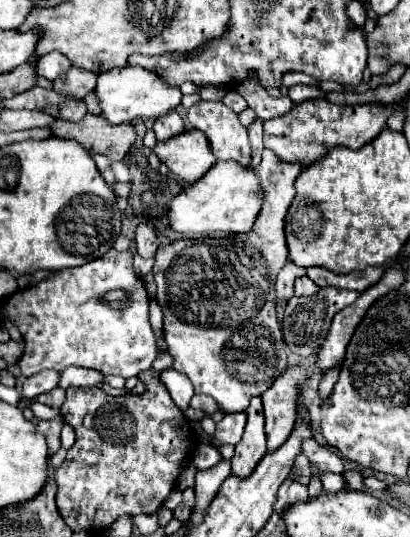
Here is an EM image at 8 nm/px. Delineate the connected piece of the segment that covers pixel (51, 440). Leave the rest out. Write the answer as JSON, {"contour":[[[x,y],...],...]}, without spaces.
{"contour":[[[58,416],[54,420],[38,420],[38,418],[32,418],[32,424],[38,432],[42,432],[46,436],[46,442],[48,442],[48,448],[50,448],[50,454],[56,452],[60,448],[60,430],[62,430],[62,424],[64,420]]]}

